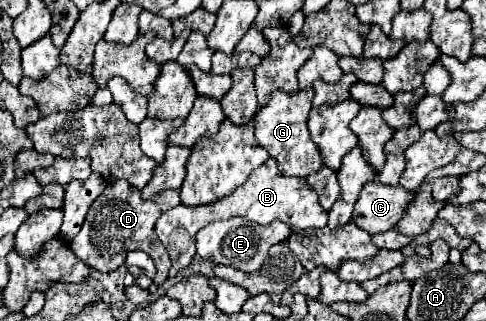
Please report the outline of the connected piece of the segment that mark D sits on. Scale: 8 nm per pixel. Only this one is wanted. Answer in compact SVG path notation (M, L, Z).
M126 181L110 183L104 189L104 193L92 203L80 233L70 243L70 249L86 265L90 265L92 269L104 271L104 273L110 273L110 257L124 255L124 253L134 251L134 249L144 251L144 253L148 253L154 259L156 269L158 269L158 273L154 277L154 283L162 285L166 281L166 277L168 277L170 257L166 255L166 249L162 247L162 243L158 243L158 237L156 237L156 231L154 231L154 223L158 221L158 217L162 213L166 213L168 209L172 209L172 207L176 207L180 203L182 203L180 201L180 191L174 191L174 189L162 191L158 195L154 195L154 199L142 201L140 191L130 187Z

